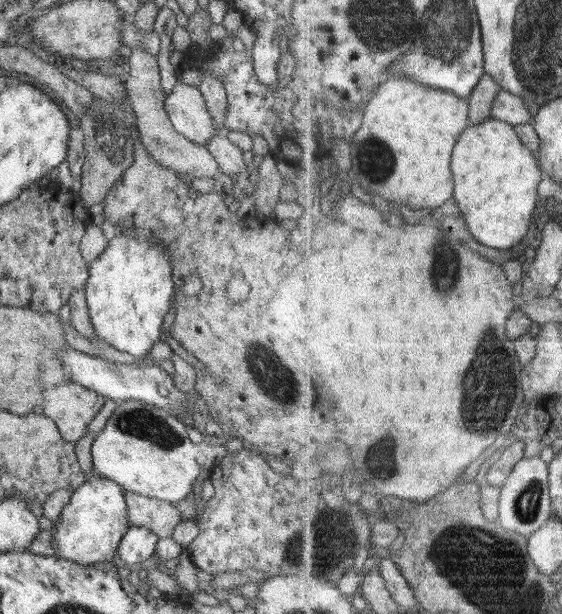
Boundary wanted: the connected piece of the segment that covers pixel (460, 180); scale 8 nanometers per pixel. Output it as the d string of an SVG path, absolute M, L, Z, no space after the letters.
M492 116L470 127L455 148L453 171L457 177L455 199L477 239L494 248L518 248L532 231L545 169L519 135L517 125Z

